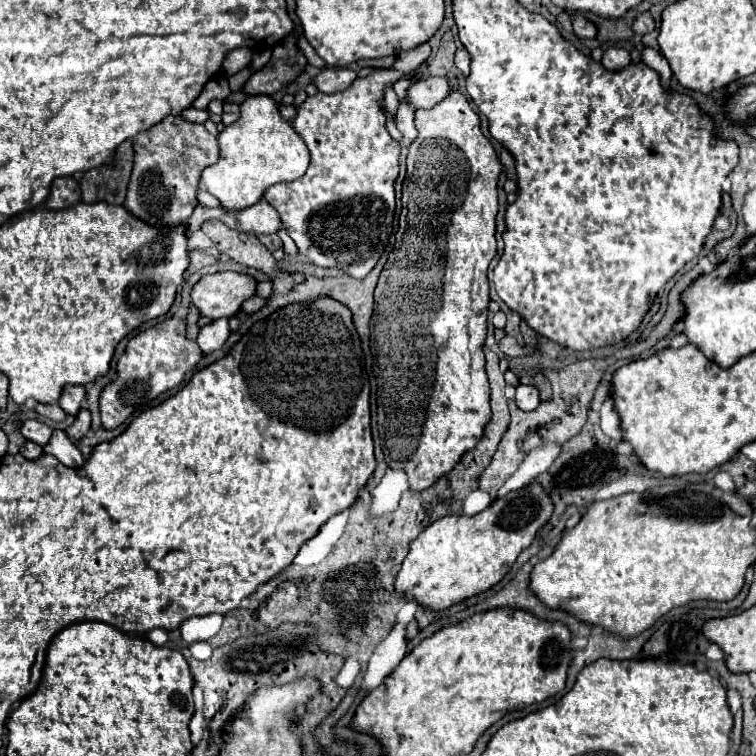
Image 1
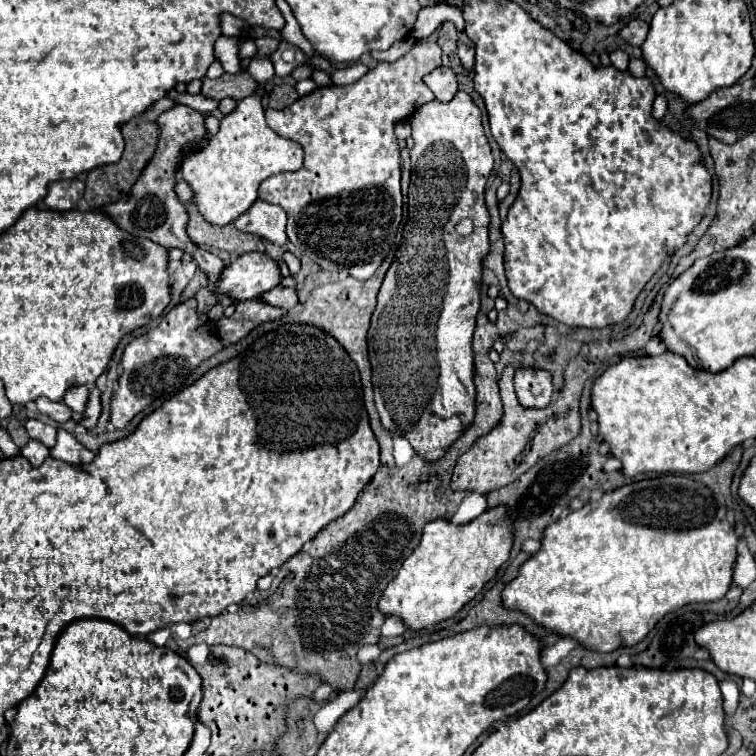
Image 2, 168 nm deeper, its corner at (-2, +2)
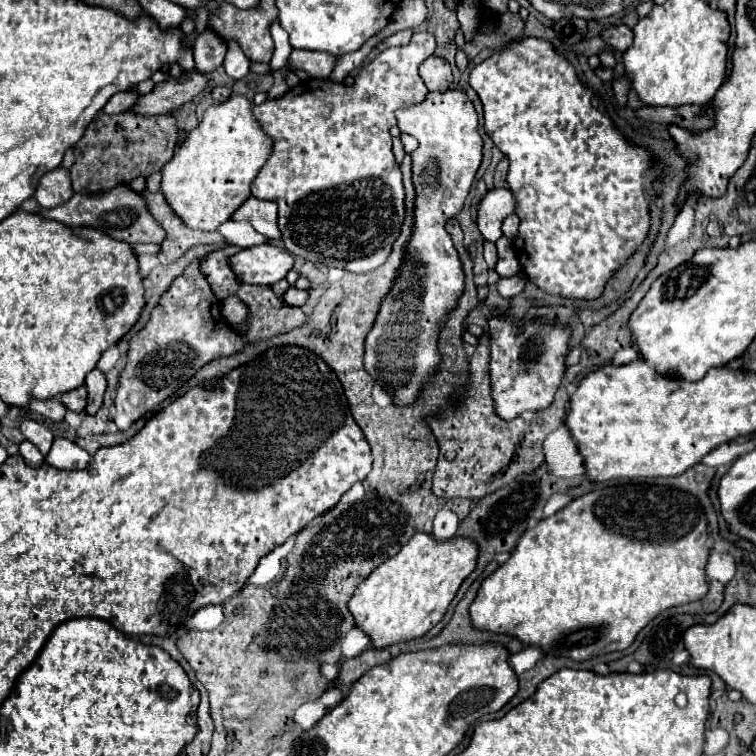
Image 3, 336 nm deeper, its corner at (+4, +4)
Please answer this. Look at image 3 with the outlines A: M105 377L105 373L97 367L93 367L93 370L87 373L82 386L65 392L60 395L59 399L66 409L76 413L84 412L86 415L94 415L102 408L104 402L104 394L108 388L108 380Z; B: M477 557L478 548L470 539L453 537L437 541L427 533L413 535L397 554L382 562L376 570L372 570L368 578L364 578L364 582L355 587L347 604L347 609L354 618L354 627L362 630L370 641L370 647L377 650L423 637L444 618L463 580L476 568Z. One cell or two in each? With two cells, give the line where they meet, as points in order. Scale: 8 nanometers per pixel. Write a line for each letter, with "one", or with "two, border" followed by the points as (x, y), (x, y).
A: two, border (84, 384), (87, 390), (84, 411)
B: one

